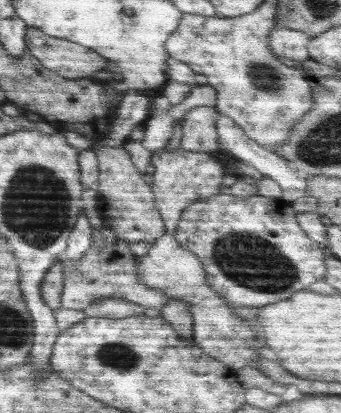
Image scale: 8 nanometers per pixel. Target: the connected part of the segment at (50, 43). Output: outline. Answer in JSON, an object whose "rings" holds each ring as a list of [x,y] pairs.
{"rings":[[[37,28],[26,29],[25,43],[26,49],[31,50],[47,69],[66,78],[93,79],[95,73],[113,65],[83,45],[53,37]]]}

